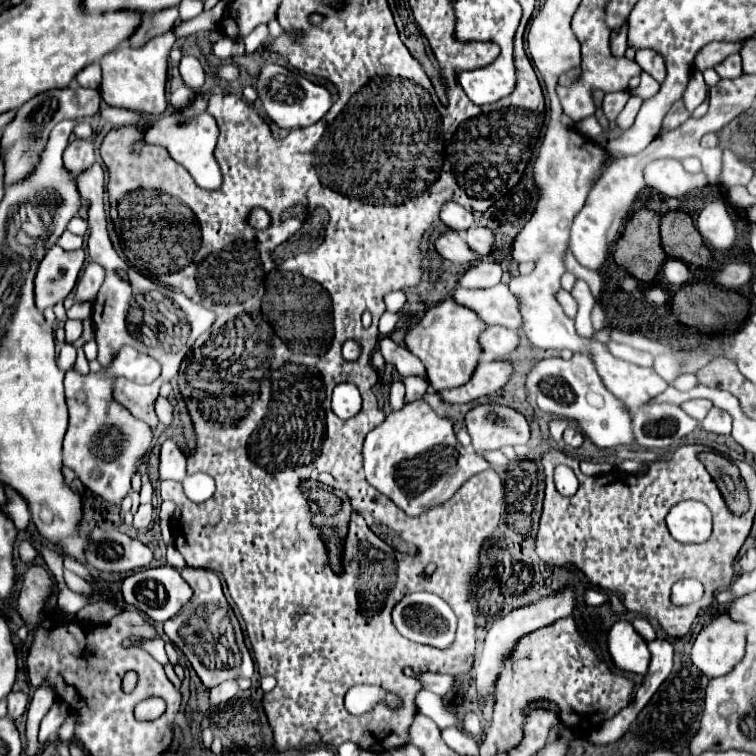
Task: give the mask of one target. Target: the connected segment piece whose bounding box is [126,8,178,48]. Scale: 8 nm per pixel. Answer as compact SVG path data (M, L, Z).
M168 8L168 10L148 14L148 16L142 18L142 24L130 34L130 38L126 42L134 48L142 48L150 38L170 30L176 20L178 20L178 10L176 8Z

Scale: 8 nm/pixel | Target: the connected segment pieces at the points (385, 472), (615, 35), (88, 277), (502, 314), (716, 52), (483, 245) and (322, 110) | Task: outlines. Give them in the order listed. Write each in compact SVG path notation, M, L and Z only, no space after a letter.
M424 400L390 412L386 420L366 436L362 456L366 480L408 516L418 516L446 502L470 476L490 468L480 454L460 446L452 422L438 416Z
M622 26L620 30L614 30L610 36L610 50L614 52L614 56L624 56L626 52L626 28Z
M90 262L86 266L86 270L82 272L80 282L76 286L74 302L90 302L90 300L94 300L94 296L98 294L102 282L104 282L104 270L102 270L102 266Z
M496 284L492 288L480 288L480 290L468 290L468 288L456 288L450 296L456 304L462 304L478 314L488 326L504 326L510 330L520 330L522 316L518 312L516 298L510 294L506 284Z
M746 40L738 42L738 44L726 44L726 42L710 42L706 44L700 52L698 58L694 60L694 68L696 70L706 70L706 68L714 68L718 62L722 62L728 54L738 54L742 50L742 44L746 44Z
M472 226L466 232L462 232L462 238L470 246L470 250L474 250L480 256L486 256L492 250L492 232L488 228Z
M266 64L260 68L258 74L258 82L256 82L256 92L260 98L260 104L264 108L264 112L268 114L268 118L280 126L280 128L304 128L310 126L314 122L318 122L332 106L332 98L330 92L320 86L320 84L312 84L310 80L306 80L302 74L288 70L284 66L276 66L276 64Z

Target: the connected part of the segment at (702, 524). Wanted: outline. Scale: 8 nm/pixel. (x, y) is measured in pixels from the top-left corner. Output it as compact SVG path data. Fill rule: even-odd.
M694 500L676 504L668 512L666 524L670 534L678 542L704 542L710 538L712 532L710 510L706 508L706 504Z

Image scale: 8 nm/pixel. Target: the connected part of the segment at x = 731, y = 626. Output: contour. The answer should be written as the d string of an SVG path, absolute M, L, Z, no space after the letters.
M726 612L716 614L694 638L692 662L710 678L728 674L744 656L746 632L748 628L730 620Z

